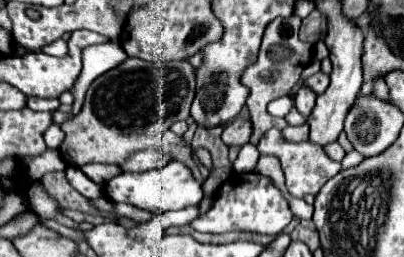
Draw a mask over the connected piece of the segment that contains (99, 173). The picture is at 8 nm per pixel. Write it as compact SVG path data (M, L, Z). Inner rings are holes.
M89 163L89 165L85 165L85 167L81 167L81 171L91 179L91 181L95 181L97 185L105 185L105 183L109 183L109 179L113 179L113 177L117 177L119 173L121 173L121 167L117 167L117 165L101 165L101 163Z

